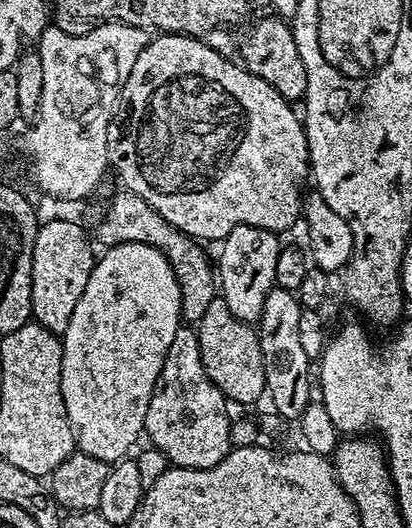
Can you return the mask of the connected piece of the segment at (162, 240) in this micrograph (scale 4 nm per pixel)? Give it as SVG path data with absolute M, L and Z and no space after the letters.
M121 188L118 194L109 202L109 207L105 210L105 215L101 218L101 223L97 226L96 241L102 242L102 247L118 246L128 242L138 242L159 248L163 256L171 264L175 272L175 280L179 280L179 292L181 293L181 317L186 323L195 324L207 312L207 304L215 297L215 266L205 255L206 247L196 238L190 238L179 228L175 228L143 196L135 192Z

